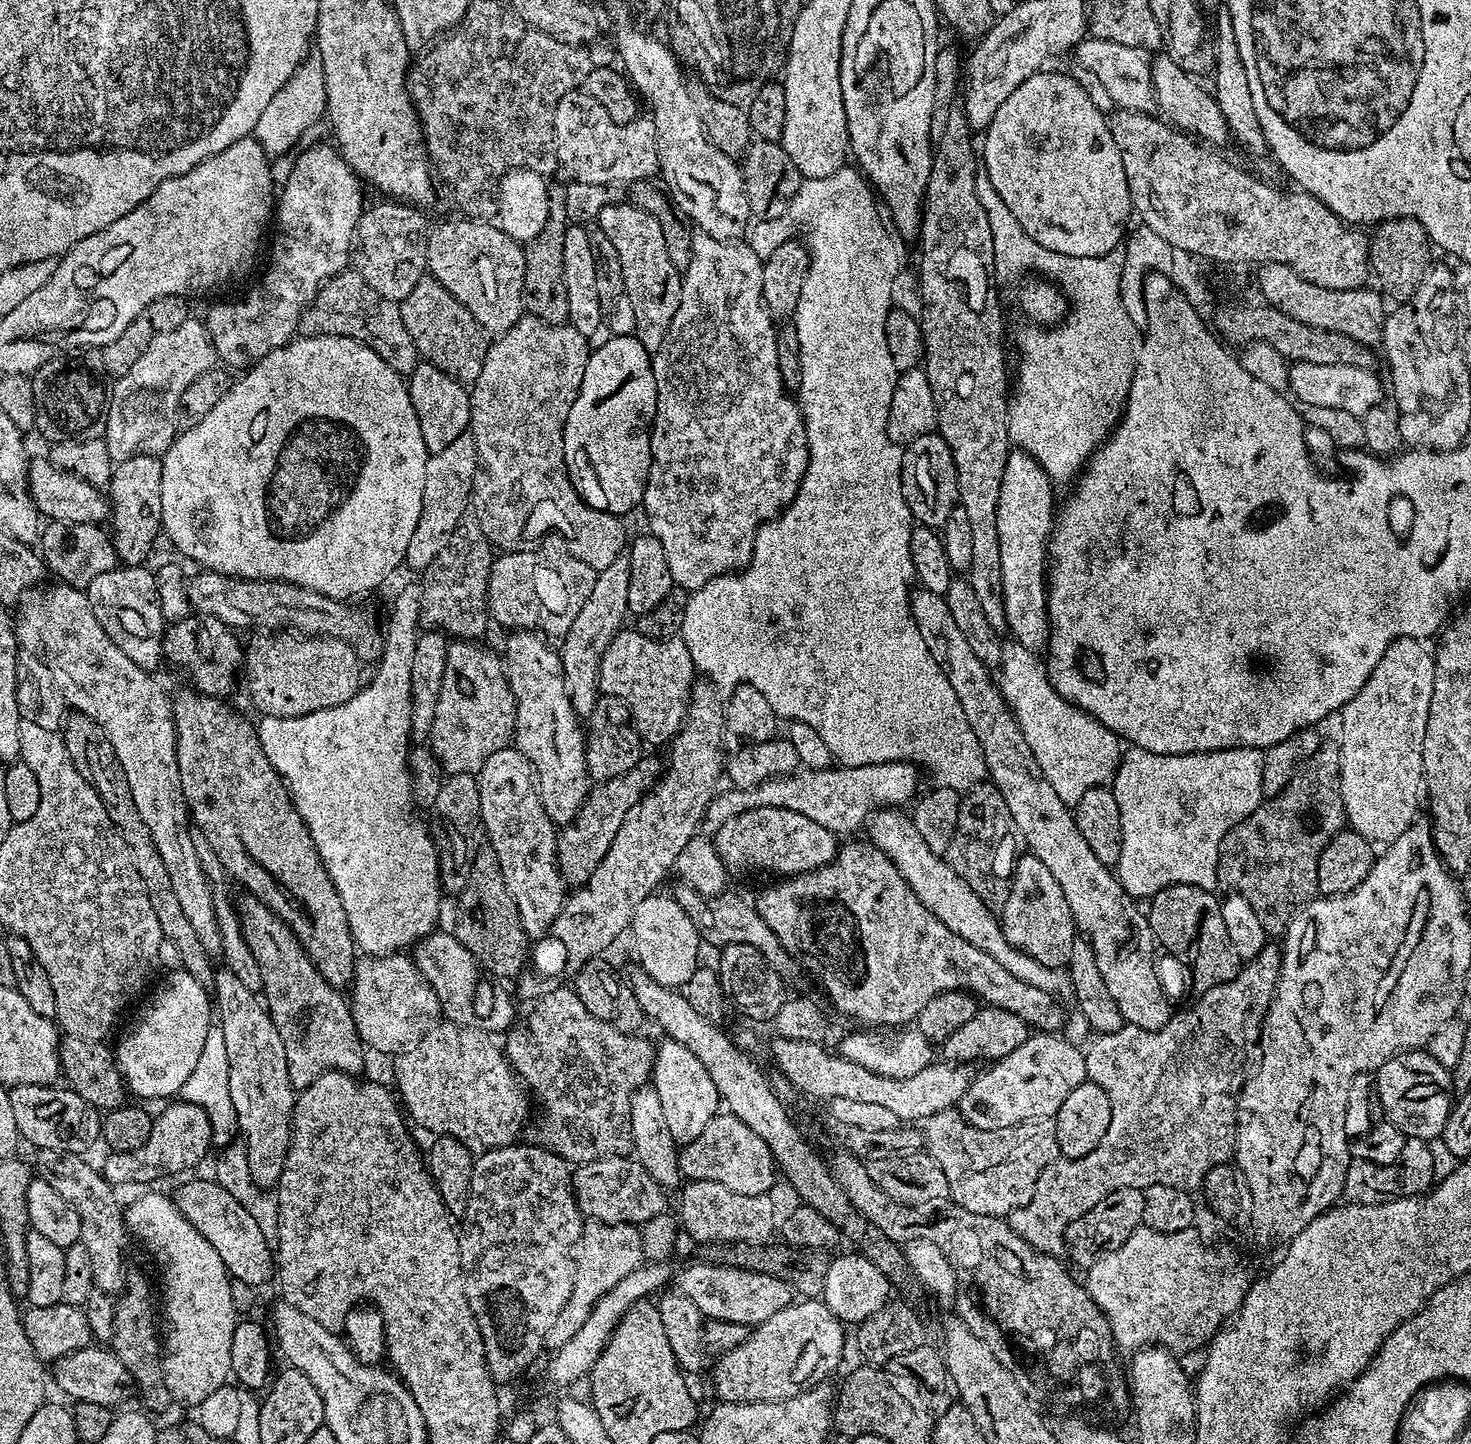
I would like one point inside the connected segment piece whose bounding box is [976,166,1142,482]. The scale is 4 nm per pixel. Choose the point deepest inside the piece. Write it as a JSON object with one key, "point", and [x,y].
{"point":[1070,388]}

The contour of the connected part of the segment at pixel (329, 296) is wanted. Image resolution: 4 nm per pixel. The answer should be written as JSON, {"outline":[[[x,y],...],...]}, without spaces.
{"outline":[[[355,270],[342,271],[323,284],[316,297],[302,310],[298,332],[301,337],[345,336],[357,340],[359,344],[370,346],[390,370],[401,374],[411,374],[418,363],[414,338],[410,338],[406,326],[402,326],[399,303],[382,298],[382,294]]]}

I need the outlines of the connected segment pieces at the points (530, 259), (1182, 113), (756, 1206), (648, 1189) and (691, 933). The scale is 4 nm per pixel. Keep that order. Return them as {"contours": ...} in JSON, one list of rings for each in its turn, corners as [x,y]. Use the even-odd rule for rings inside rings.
{"contours":[[[[553,183],[548,189],[548,221],[542,226],[538,238],[523,245],[526,258],[524,275],[524,311],[546,324],[567,324],[566,286],[562,274],[562,245],[566,238],[569,220],[566,214],[566,194],[563,183]]],[[[1167,54],[1157,55],[1151,61],[1152,85],[1156,95],[1155,107],[1160,108],[1159,115],[1173,128],[1203,142],[1208,146],[1220,146],[1216,144],[1228,144],[1228,123],[1222,118],[1222,110],[1218,110],[1218,102],[1215,95],[1207,87],[1200,85],[1197,77],[1189,76],[1181,70]]],[[[709,1180],[687,1181],[679,1192],[678,1220],[683,1231],[685,1228],[694,1239],[701,1240],[707,1246],[727,1246],[741,1242],[763,1244],[771,1241],[777,1231],[778,1215],[776,1216],[776,1208],[772,1205],[771,1195],[734,1194],[734,1190],[726,1190],[726,1186],[718,1186],[716,1182]]],[[[610,1154],[601,1160],[579,1165],[571,1177],[580,1215],[589,1221],[643,1226],[665,1211],[665,1189],[635,1159],[623,1160],[616,1154]]],[[[660,895],[647,896],[634,910],[630,936],[634,938],[639,967],[650,974],[659,985],[679,989],[690,980],[690,975],[699,967],[698,948],[701,948],[702,941],[692,920],[676,900],[669,895]]]]}

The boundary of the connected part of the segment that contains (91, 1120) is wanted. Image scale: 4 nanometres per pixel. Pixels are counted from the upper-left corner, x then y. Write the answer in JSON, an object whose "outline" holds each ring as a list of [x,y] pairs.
{"outline":[[[17,1084],[9,1091],[8,1097],[21,1141],[28,1143],[29,1140],[36,1150],[84,1154],[100,1140],[101,1113],[67,1086]]]}

